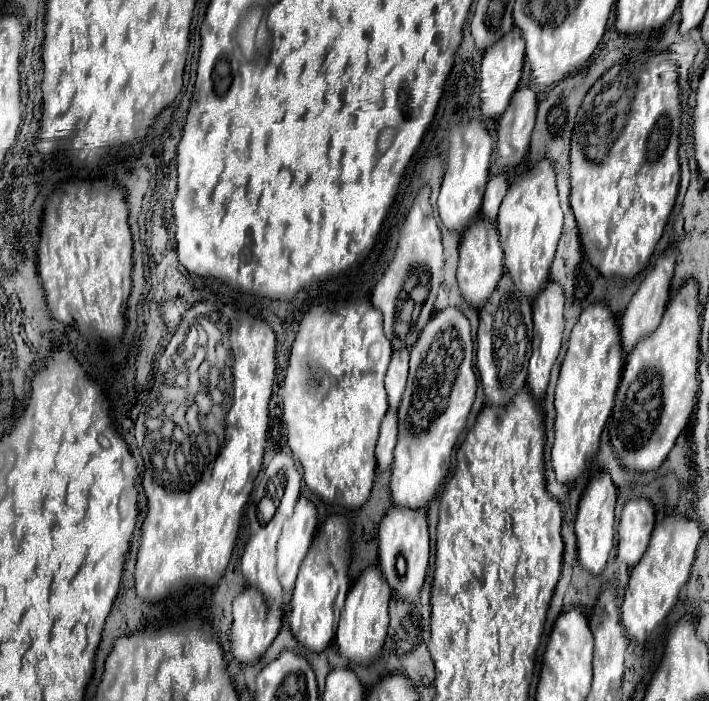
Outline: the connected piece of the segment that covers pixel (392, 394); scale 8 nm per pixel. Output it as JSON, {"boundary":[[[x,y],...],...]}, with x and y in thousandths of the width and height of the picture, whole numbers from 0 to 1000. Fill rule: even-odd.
{"boundary":[[[556,499],[553,502],[553,516],[544,531],[544,559],[547,559],[547,573],[550,573],[553,585],[561,585],[567,559],[573,553],[575,511],[578,511],[578,499]]]}

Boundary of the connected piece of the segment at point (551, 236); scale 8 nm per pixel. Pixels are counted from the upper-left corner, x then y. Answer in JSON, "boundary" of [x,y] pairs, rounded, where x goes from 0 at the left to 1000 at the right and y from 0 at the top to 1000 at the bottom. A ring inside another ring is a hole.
{"boundary":[[[767,225],[750,243],[745,243],[719,262],[717,277],[705,294],[700,322],[711,357],[711,379],[719,388],[722,402],[731,408],[731,414],[736,414],[745,428],[753,428],[773,405],[784,348],[793,334],[793,317],[795,305],[787,285],[781,237],[773,225]]]}

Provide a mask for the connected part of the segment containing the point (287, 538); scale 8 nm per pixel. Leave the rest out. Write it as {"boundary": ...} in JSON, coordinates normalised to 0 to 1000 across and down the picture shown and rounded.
{"boundary":[[[432,710],[420,713],[415,733],[401,745],[401,753],[398,753],[398,762],[392,770],[389,816],[392,816],[395,833],[401,836],[403,859],[409,859],[420,810],[423,810],[426,799],[432,796],[434,782],[443,770],[446,748],[449,748],[446,725]]]}

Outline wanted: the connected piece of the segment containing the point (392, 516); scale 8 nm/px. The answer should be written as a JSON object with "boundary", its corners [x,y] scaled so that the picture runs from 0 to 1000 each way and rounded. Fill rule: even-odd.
{"boundary":[[[550,725],[547,733],[539,739],[536,756],[533,756],[533,773],[536,773],[536,813],[544,825],[544,830],[553,836],[556,847],[567,853],[570,859],[587,859],[592,853],[595,833],[601,827],[604,816],[604,799],[606,799],[606,767],[604,767],[604,745],[601,745],[601,725],[581,728],[581,725]],[[561,796],[573,799],[570,819],[561,816],[559,802]]]}

